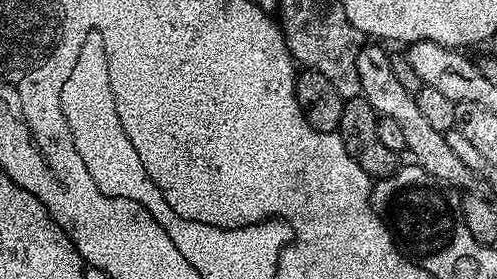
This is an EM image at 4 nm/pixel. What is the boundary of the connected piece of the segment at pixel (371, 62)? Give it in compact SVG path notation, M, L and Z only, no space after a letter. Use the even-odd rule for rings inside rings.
M365 44L356 60L356 67L359 68L360 97L371 104L371 108L380 117L390 118L399 123L399 129L403 131L405 150L410 154L412 161L421 166L435 180L439 180L445 186L458 192L469 192L474 189L475 176L459 156L455 156L454 150L447 144L445 135L435 132L431 124L419 112L417 95L407 92L399 79L395 77L393 58L384 50L386 47L381 44ZM373 45L373 46L369 46Z

